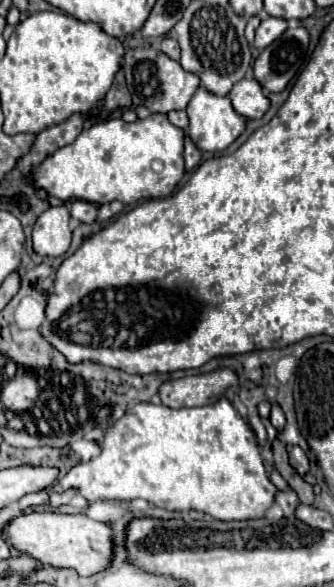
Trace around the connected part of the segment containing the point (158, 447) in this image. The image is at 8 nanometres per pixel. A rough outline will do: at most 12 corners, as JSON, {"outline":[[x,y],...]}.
{"outline":[[226,397],[138,403],[54,491],[220,521],[274,505]]}

